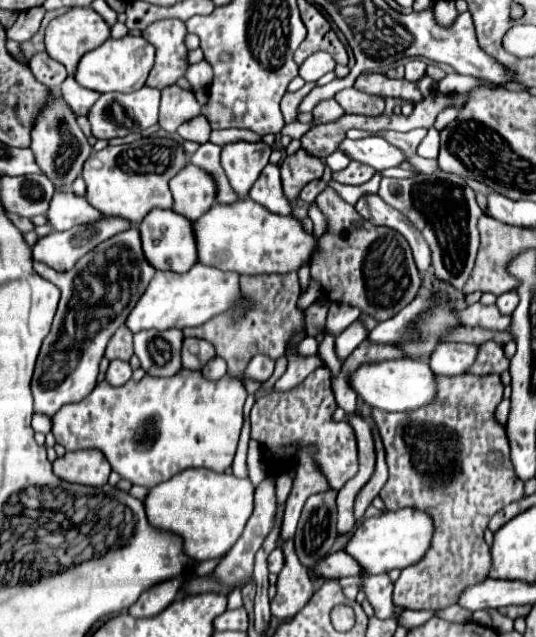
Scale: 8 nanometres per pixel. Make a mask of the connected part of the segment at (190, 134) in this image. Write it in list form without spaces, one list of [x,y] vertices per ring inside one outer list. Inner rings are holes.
[[[198,115],[194,119],[190,119],[188,123],[182,123],[178,127],[178,135],[186,141],[196,141],[196,143],[206,143],[210,139],[210,123],[206,121],[206,117]]]

